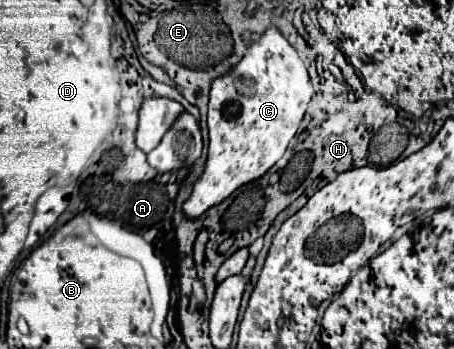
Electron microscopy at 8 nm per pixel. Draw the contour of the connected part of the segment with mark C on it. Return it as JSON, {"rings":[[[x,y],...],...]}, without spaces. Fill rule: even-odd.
{"rings":[[[268,28],[262,38],[246,50],[242,62],[234,66],[234,78],[230,72],[212,82],[208,160],[202,176],[194,184],[192,196],[184,202],[186,216],[204,216],[210,206],[220,204],[236,188],[262,178],[282,158],[288,142],[298,132],[310,98],[312,86],[298,52],[278,28]]]}

